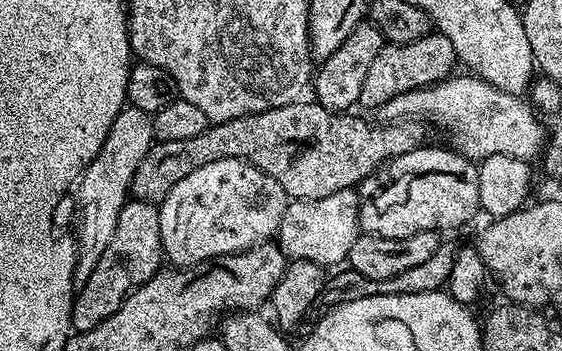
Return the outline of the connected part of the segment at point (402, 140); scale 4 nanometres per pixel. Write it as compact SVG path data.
M316 100L305 101L283 104L283 108L271 108L258 114L239 116L235 120L214 122L203 132L199 132L199 136L191 136L191 140L154 141L133 177L132 197L139 202L160 204L171 192L171 188L175 188L175 184L179 184L183 176L191 176L195 168L203 168L203 164L215 164L215 160L242 158L255 168L267 172L267 176L275 179L290 199L319 200L335 192L357 188L368 174L375 173L381 165L382 169L390 160L426 145L427 126L420 120L393 120L388 124L381 124L385 126L372 126L371 123L356 118L356 113L334 112L323 108Z

